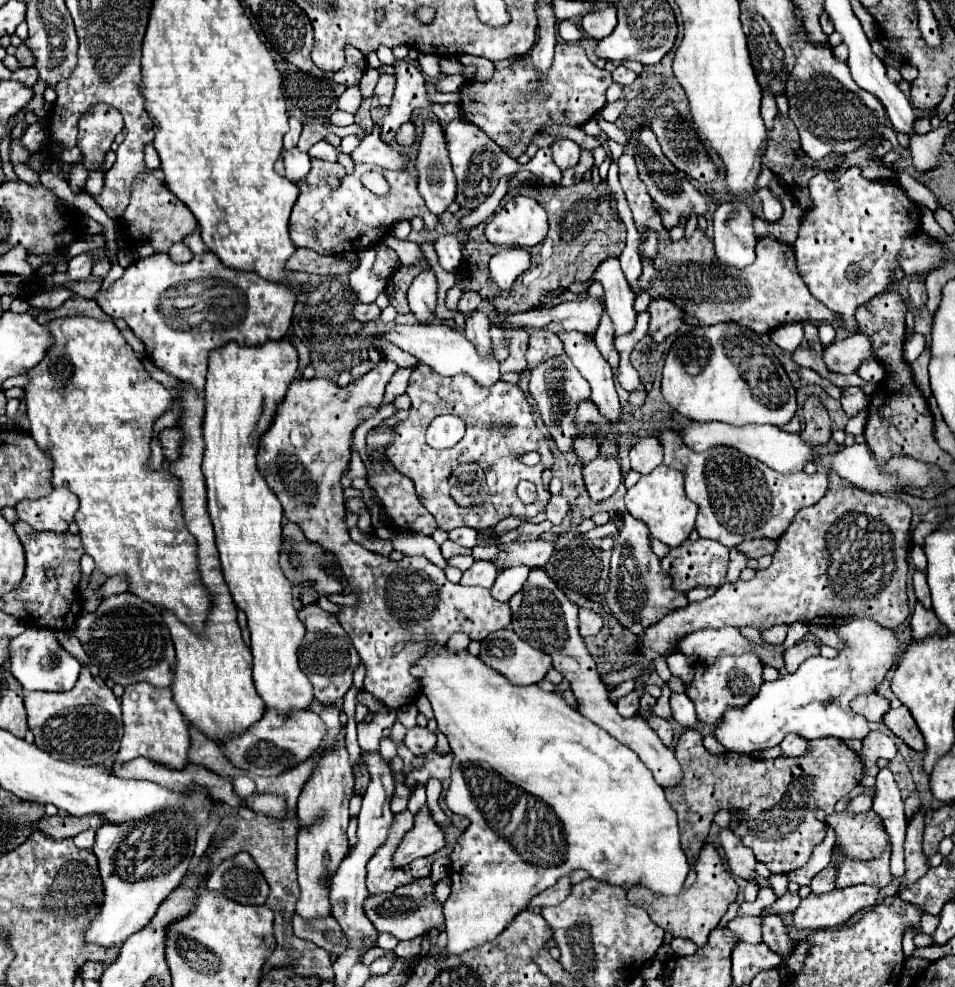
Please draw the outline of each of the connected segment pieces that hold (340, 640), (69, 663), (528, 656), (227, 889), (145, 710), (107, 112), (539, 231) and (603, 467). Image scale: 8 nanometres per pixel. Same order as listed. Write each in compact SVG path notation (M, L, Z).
M309 604L309 606L303 606L303 610L299 612L299 618L307 628L305 642L301 644L301 668L309 676L315 688L315 698L319 702L337 702L351 688L353 672L359 666L361 658L353 648L347 632L341 628L339 620L335 618L335 614L325 612L317 604Z
M25 628L23 634L9 640L11 652L11 674L19 680L25 690L65 692L71 690L79 678L81 664L59 644L55 630L51 628Z
M511 628L499 630L499 632L491 632L483 642L481 642L481 652L479 658L483 664L487 664L489 668L501 672L511 684L515 686L529 686L529 684L537 684L539 680L543 680L543 676L547 674L547 670L551 668L551 658L547 658L547 654L535 650L533 646L529 646L527 642L523 642Z
M247 852L223 860L223 864L209 874L207 888L223 892L239 904L265 904L269 894L265 878L259 874L259 868Z
M143 682L127 686L121 696L121 708L125 732L121 738L121 748L113 760L115 764L125 764L139 756L169 766L171 770L183 770L189 764L189 724L185 722L183 714L175 710L169 688L155 688Z
M93 106L93 110L83 114L77 146L83 156L81 162L87 166L89 174L95 170L103 170L105 154L122 130L123 118L111 106Z
M527 196L511 198L501 210L493 214L485 228L485 236L493 244L535 246L547 234L545 210Z
M597 456L593 462L583 466L583 478L587 492L593 500L605 500L615 494L621 484L621 464L619 456Z

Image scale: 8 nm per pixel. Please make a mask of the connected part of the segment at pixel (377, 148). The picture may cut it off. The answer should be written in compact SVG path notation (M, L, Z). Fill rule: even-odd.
M377 130L361 140L361 144L351 152L351 158L353 162L367 162L385 170L405 170L409 164L409 154L387 146Z

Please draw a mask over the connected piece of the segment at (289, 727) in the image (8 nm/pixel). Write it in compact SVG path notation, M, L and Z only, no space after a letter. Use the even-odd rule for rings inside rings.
M265 710L263 716L265 718L259 720L259 724L251 726L251 730L243 734L243 738L235 738L235 742L227 742L227 746L223 746L227 758L237 768L251 770L257 776L277 776L283 774L285 770L299 766L321 748L327 736L327 726L311 710L305 710L301 714L291 714L291 718L279 718L275 710Z

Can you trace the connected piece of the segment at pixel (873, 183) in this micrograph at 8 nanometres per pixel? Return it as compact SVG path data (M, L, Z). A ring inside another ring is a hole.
M857 166L819 172L809 180L809 192L813 204L793 244L797 268L811 294L841 314L845 328L855 332L857 306L893 290L903 240L921 226L921 210L897 182L869 180Z

